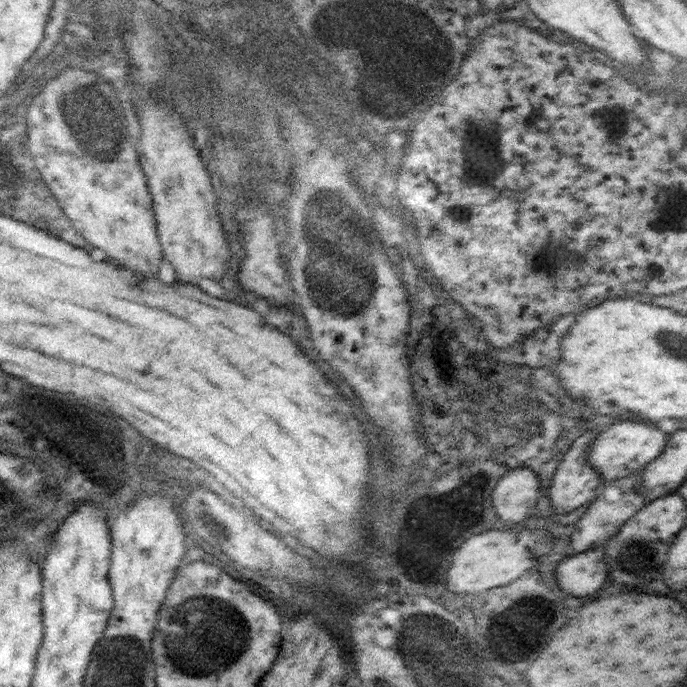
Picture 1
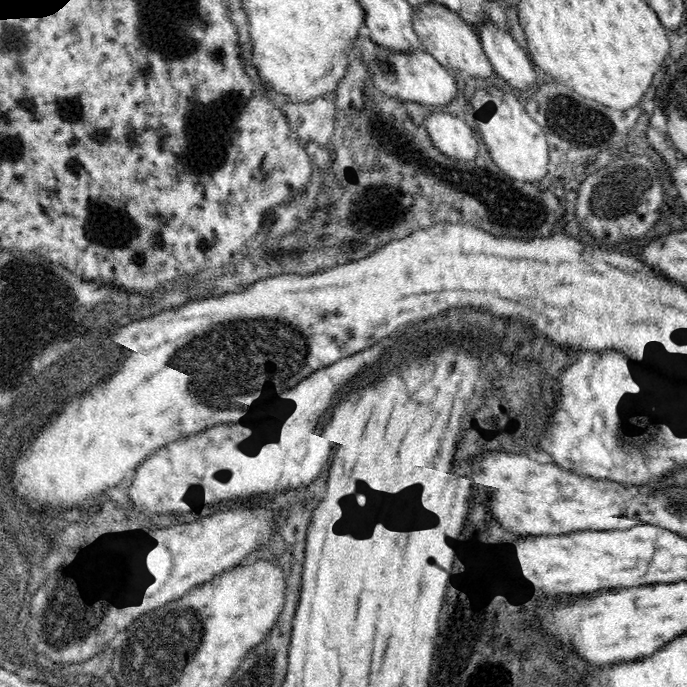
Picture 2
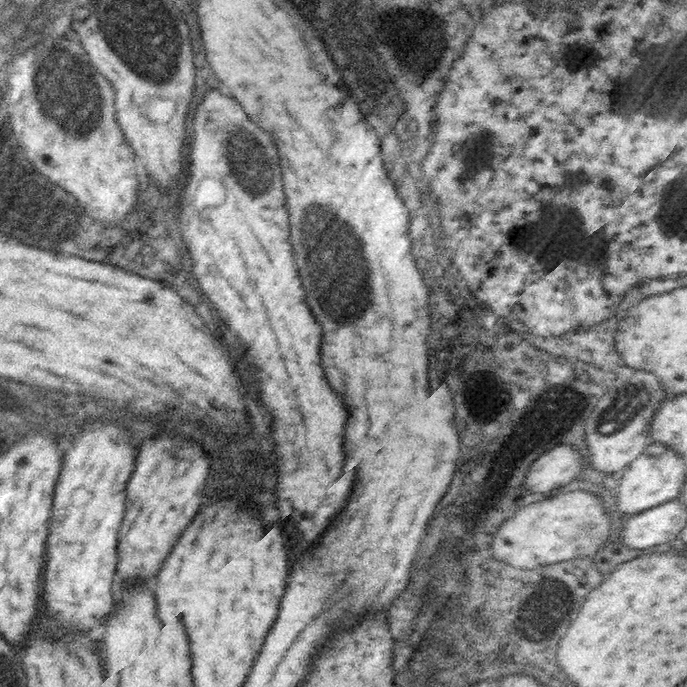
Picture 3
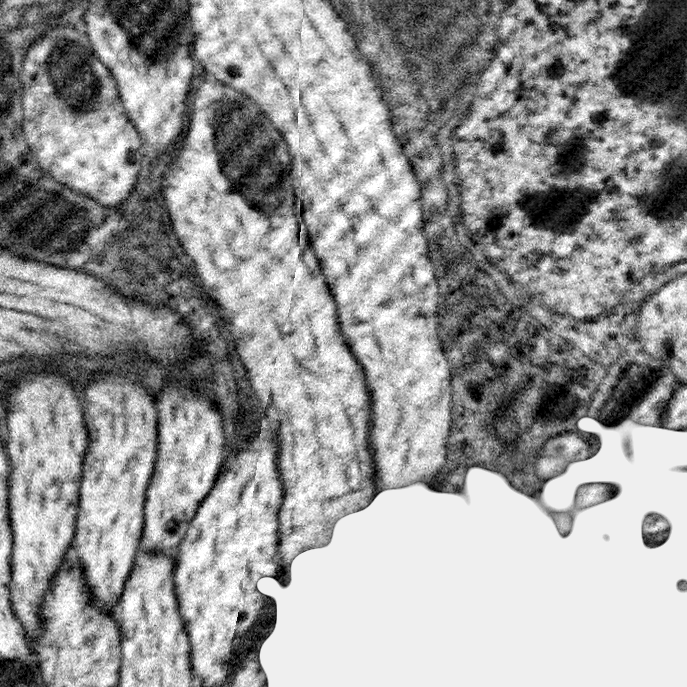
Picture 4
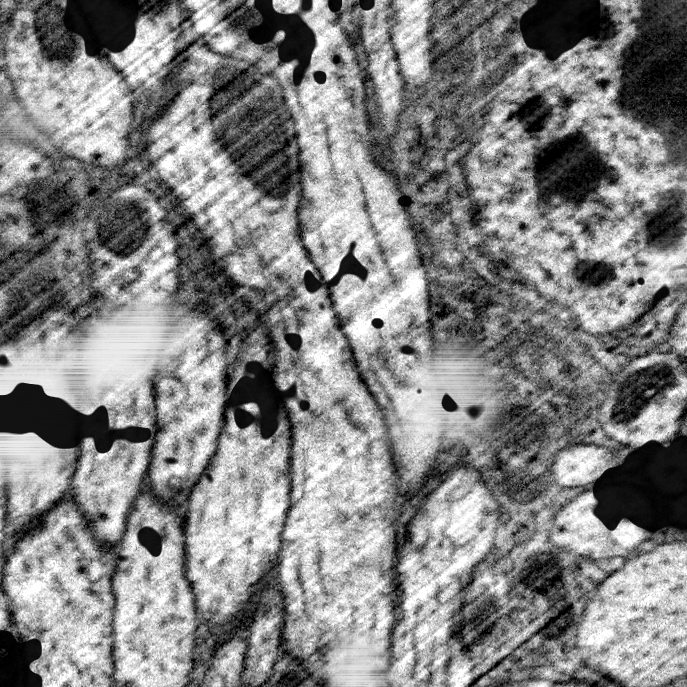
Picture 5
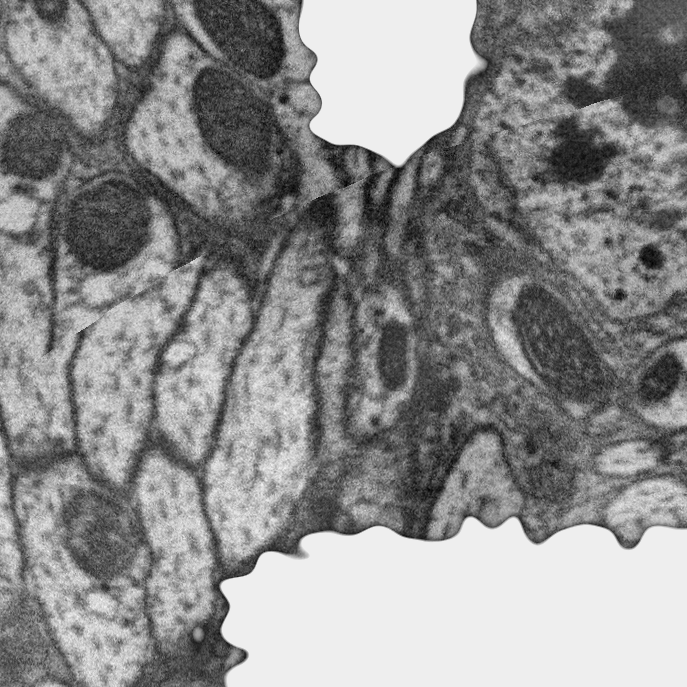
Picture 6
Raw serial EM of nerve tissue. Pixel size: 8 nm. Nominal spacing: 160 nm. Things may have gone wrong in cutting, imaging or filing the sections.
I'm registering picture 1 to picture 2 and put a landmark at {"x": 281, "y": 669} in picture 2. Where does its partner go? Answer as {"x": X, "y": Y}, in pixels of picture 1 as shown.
{"x": 45, "y": 228}

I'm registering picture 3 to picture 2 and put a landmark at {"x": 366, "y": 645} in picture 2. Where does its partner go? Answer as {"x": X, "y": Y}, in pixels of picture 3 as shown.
{"x": 53, "y": 327}

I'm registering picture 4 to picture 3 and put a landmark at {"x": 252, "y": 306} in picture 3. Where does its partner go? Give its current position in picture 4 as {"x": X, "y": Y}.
{"x": 258, "y": 314}

